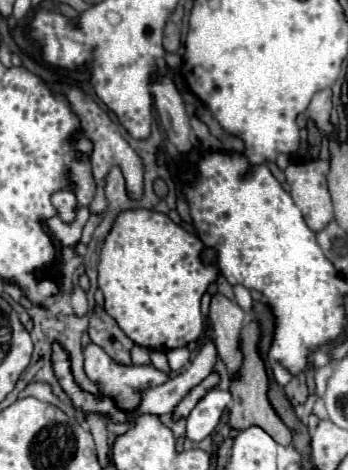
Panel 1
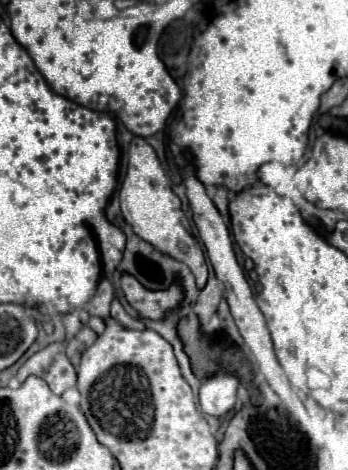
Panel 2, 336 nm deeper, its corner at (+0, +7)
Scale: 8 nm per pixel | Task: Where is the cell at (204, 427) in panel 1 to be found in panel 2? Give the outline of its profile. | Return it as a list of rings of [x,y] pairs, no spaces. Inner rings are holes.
[[[216,374],[204,380],[198,394],[202,412],[216,418],[224,416],[228,410],[232,410],[236,402],[236,388],[238,388],[238,378],[230,374]]]

